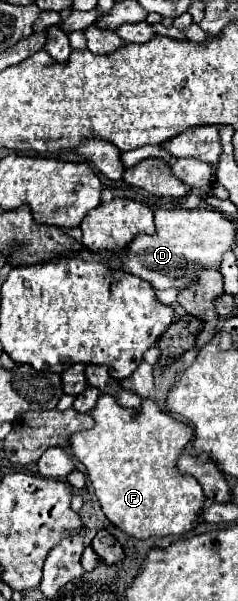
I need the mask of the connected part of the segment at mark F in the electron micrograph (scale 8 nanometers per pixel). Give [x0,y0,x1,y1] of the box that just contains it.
[69,393,205,539]

